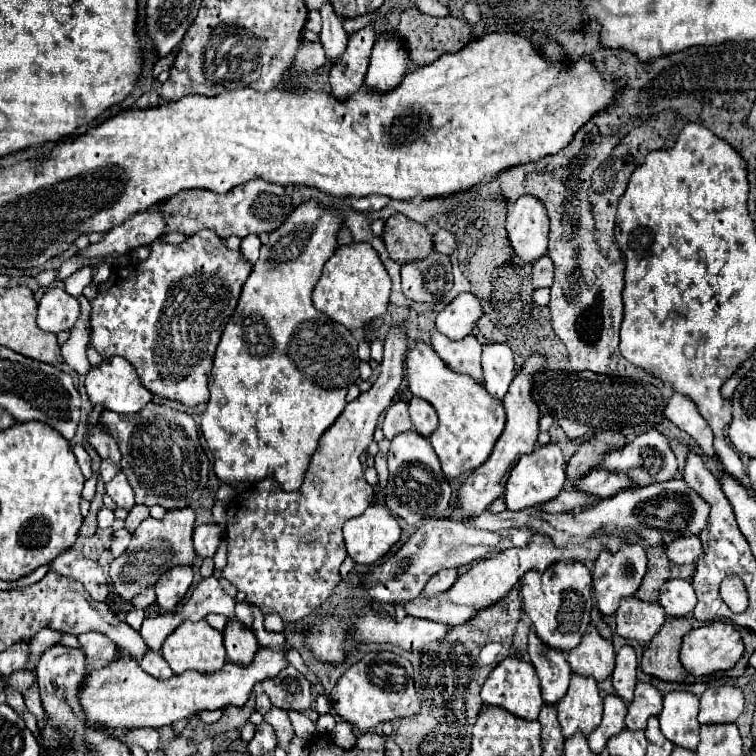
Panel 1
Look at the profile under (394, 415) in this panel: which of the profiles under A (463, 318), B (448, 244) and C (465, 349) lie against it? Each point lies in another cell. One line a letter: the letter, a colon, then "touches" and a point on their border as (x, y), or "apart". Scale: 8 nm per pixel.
A: apart
B: apart
C: apart

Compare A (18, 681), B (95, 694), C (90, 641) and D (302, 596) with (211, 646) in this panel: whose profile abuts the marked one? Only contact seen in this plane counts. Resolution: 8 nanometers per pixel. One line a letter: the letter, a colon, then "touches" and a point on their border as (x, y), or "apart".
A: apart
B: touches (201, 672)
C: apart
D: apart

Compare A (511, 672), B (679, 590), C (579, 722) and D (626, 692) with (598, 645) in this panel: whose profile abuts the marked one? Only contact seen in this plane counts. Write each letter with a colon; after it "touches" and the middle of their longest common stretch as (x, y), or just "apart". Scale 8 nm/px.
A: apart
B: apart
C: touches (586, 675)
D: touches (614, 665)

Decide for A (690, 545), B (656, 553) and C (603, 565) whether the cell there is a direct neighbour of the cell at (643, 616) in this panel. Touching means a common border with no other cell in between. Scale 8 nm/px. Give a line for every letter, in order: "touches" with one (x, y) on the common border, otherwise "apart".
A: apart
B: touches (645, 600)
C: touches (620, 599)

